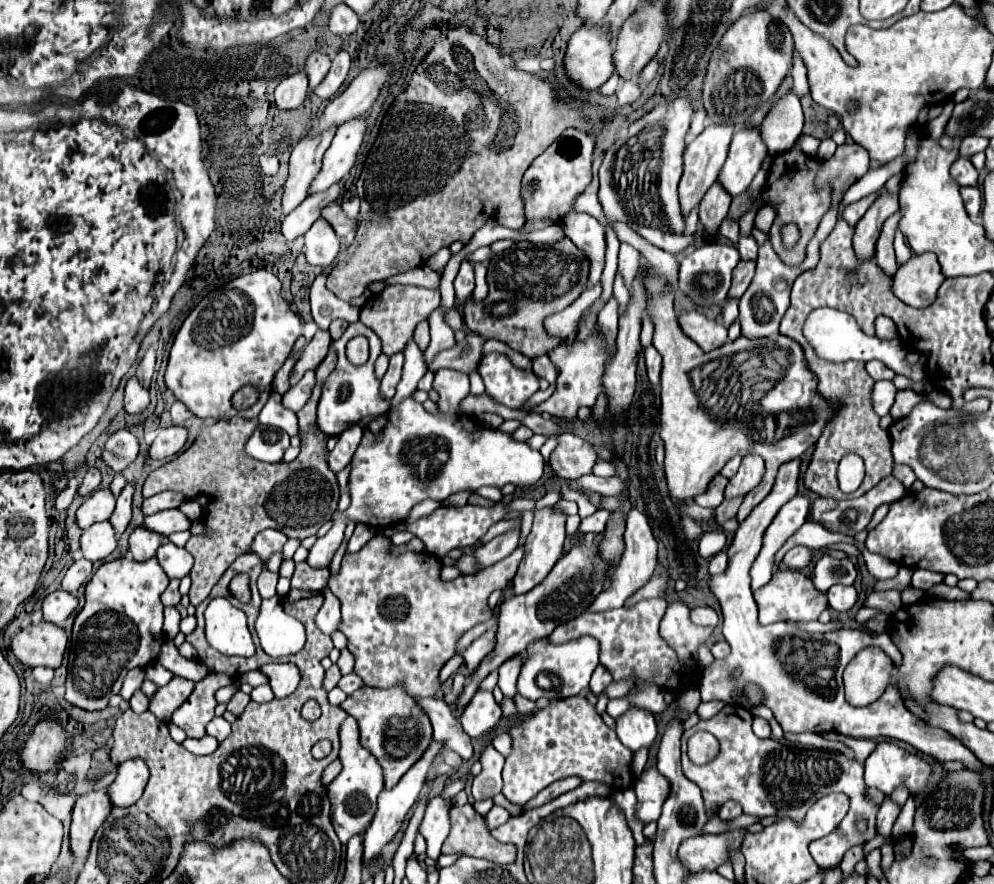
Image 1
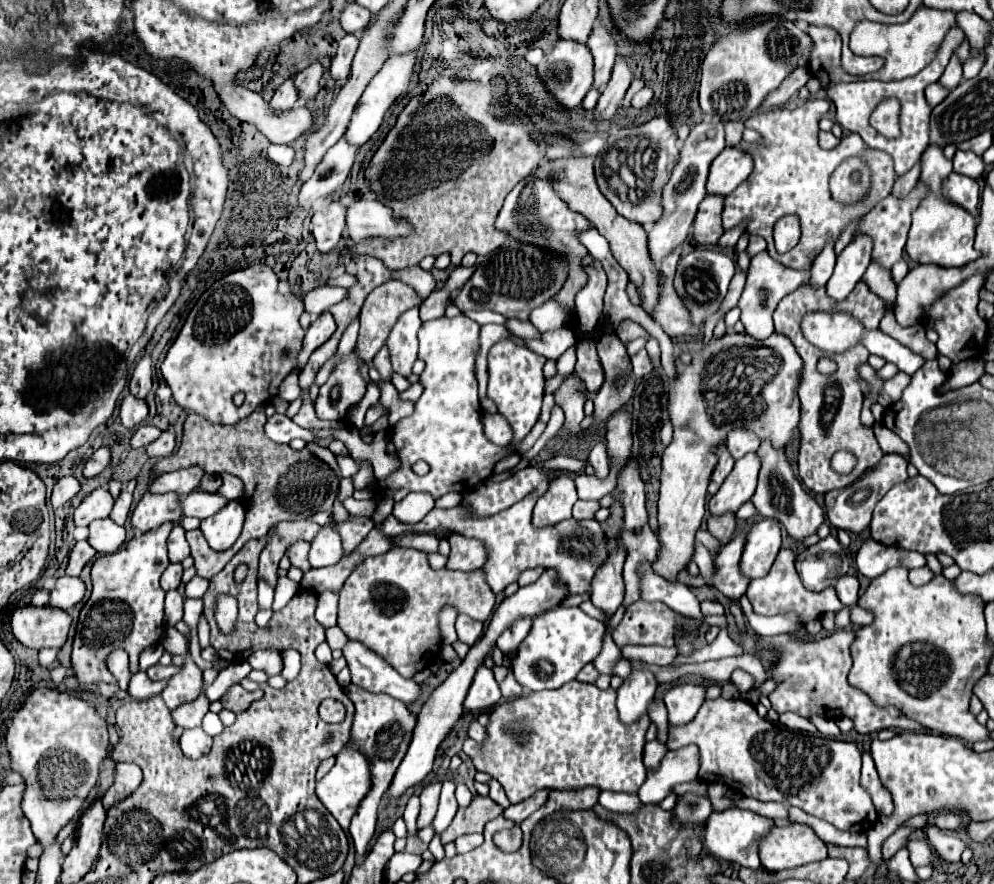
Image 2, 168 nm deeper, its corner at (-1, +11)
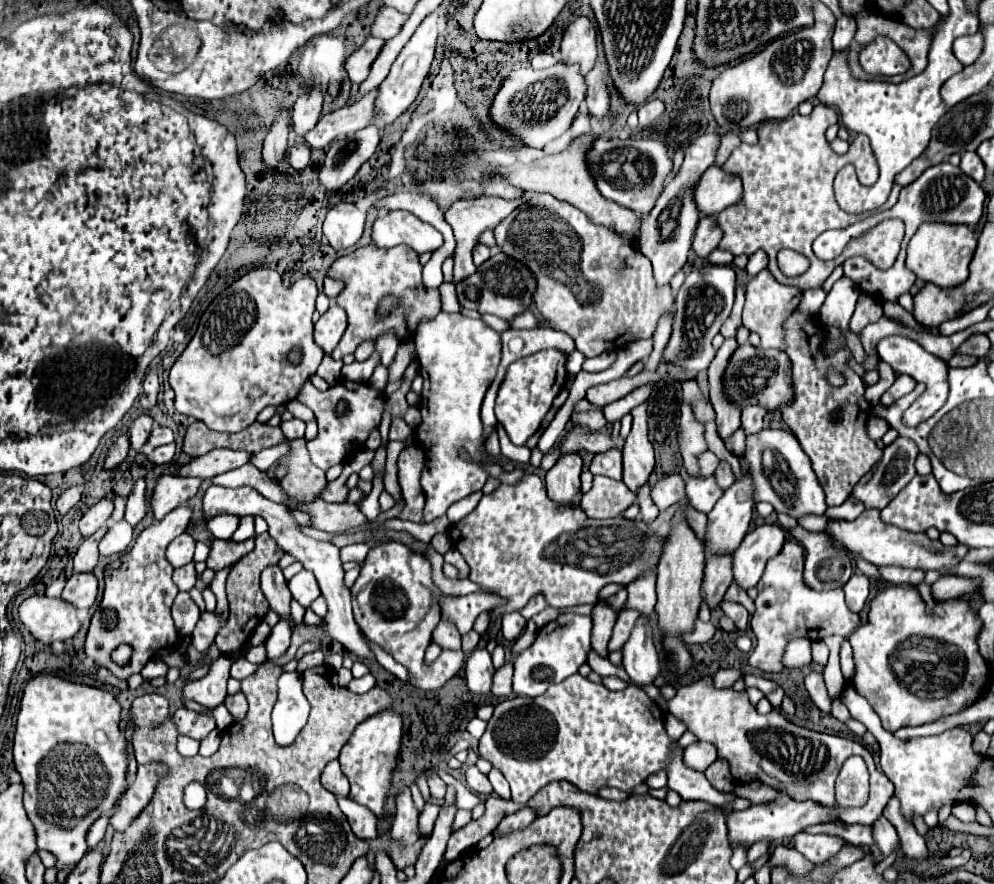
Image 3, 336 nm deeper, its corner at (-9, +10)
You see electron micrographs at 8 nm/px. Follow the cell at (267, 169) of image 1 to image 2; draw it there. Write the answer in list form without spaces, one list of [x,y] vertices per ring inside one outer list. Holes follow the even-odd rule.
[[[272,144],[268,148],[268,156],[272,162],[280,164],[280,166],[290,166],[294,162],[294,150],[290,146],[278,146],[278,144]]]

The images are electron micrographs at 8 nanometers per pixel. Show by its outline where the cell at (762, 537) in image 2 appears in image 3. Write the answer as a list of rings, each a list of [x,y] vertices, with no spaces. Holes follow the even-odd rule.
[[[760,525],[750,531],[734,551],[734,581],[746,591],[756,587],[766,563],[782,551],[784,543],[786,531],[780,525]]]

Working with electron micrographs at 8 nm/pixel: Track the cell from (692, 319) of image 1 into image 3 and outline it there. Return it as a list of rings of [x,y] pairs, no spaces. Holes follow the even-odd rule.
[[[528,193],[528,201],[500,221],[494,229],[494,237],[506,255],[526,263],[532,269],[538,277],[538,293],[534,299],[538,311],[552,329],[568,333],[576,341],[576,349],[586,357],[616,351],[616,347],[636,339],[648,339],[654,335],[660,317],[674,315],[670,285],[656,285],[650,261],[638,249],[632,249],[632,243],[624,235],[590,223],[582,211],[550,193]]]

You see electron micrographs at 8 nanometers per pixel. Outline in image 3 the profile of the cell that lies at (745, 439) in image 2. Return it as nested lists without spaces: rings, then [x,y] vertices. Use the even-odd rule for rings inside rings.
[[[750,405],[750,409],[742,411],[742,429],[746,435],[756,435],[764,429],[764,415],[758,405]]]

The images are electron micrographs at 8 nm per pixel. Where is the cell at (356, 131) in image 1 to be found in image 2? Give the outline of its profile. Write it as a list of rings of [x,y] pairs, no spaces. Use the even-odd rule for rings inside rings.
[[[416,48],[416,50],[412,50],[412,52],[396,54],[396,56],[388,58],[388,60],[384,62],[382,70],[370,80],[368,88],[364,90],[364,94],[362,94],[362,98],[360,98],[360,102],[358,102],[358,108],[354,110],[354,116],[352,116],[352,120],[350,120],[350,126],[348,126],[346,134],[344,134],[350,142],[354,142],[354,144],[358,144],[358,146],[366,144],[366,142],[372,138],[372,134],[380,128],[380,124],[382,124],[386,112],[390,110],[390,106],[392,106],[398,98],[406,96],[406,90],[408,90],[408,84],[410,84],[412,74],[414,74],[414,66],[416,66],[418,54],[420,54],[420,52],[418,52],[418,48]]]

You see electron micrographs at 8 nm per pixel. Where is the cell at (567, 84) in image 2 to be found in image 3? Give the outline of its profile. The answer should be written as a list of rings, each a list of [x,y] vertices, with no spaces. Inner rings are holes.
[[[558,61],[548,69],[518,69],[512,71],[502,89],[496,93],[490,115],[504,129],[520,137],[520,143],[526,147],[542,149],[546,143],[558,139],[564,131],[570,129],[580,103],[586,99],[586,81],[578,65],[568,65]]]

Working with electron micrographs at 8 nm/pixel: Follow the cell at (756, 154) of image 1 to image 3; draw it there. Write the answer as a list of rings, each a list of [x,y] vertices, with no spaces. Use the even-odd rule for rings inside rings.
[[[712,165],[698,181],[696,203],[702,215],[716,215],[728,205],[740,201],[742,197],[742,179],[734,173],[728,173],[724,167]]]

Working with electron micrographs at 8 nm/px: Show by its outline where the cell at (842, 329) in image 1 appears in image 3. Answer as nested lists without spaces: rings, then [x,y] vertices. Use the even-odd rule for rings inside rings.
[[[892,335],[892,337],[880,339],[880,343],[878,343],[878,355],[880,355],[882,361],[890,363],[896,373],[906,373],[906,375],[914,377],[916,381],[926,383],[925,392],[904,413],[904,423],[906,425],[914,427],[914,425],[926,421],[928,417],[932,417],[946,403],[946,397],[948,397],[948,365],[940,357],[928,353],[920,343],[916,343],[916,341],[908,339],[908,337],[902,337],[902,335]]]

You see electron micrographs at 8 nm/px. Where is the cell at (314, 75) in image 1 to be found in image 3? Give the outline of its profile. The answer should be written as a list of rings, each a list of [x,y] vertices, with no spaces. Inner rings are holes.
[[[316,81],[314,87],[310,87],[304,95],[300,95],[298,101],[294,103],[292,109],[294,131],[298,135],[304,135],[310,129],[314,129],[316,121],[320,119],[320,113],[322,113],[322,91],[320,91],[320,83]]]

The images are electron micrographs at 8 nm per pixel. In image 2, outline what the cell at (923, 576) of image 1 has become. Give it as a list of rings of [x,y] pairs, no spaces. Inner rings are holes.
[[[868,540],[860,548],[856,564],[866,578],[874,578],[894,566],[904,566],[908,570],[922,568],[926,566],[926,558],[920,552],[910,552],[902,548],[886,548],[874,540]]]

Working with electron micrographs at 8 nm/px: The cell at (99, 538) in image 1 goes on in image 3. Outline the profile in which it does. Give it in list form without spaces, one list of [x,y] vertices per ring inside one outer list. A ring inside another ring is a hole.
[[[116,521],[110,523],[106,535],[100,541],[100,555],[118,555],[128,549],[132,541],[132,525],[128,521]]]

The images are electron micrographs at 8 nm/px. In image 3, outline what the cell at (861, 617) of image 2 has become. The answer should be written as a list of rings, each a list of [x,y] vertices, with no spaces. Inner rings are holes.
[[[788,541],[782,553],[766,565],[766,573],[762,575],[760,583],[756,585],[756,611],[750,619],[750,627],[758,639],[756,649],[750,653],[748,663],[752,669],[760,669],[766,673],[780,671],[782,663],[780,657],[784,647],[790,639],[808,637],[808,639],[822,639],[826,635],[842,635],[848,637],[860,625],[860,615],[850,611],[844,603],[842,587],[832,591],[814,591],[810,589],[804,579],[804,549],[796,541]]]

